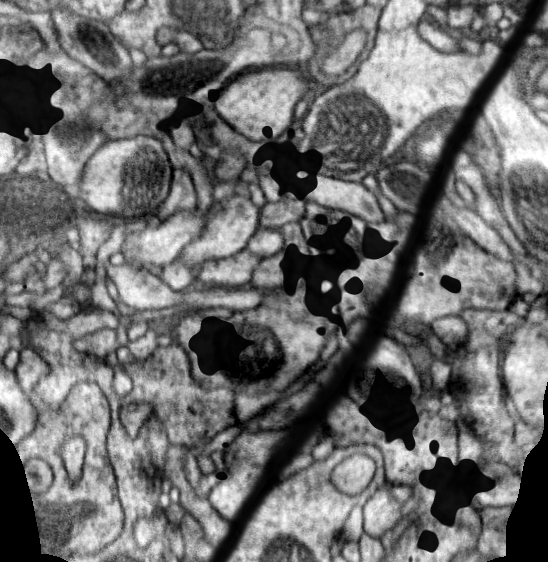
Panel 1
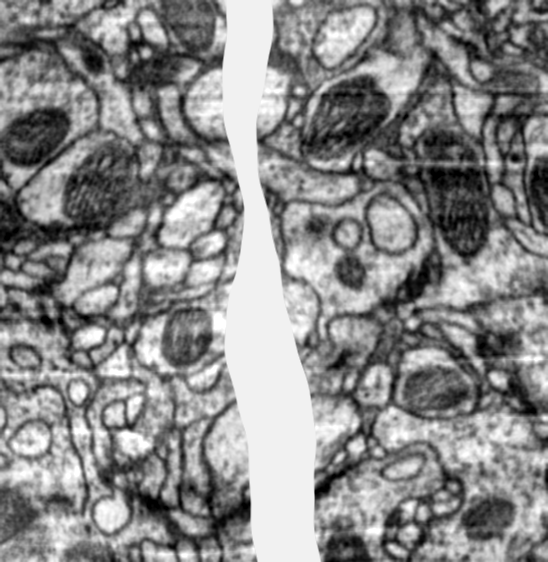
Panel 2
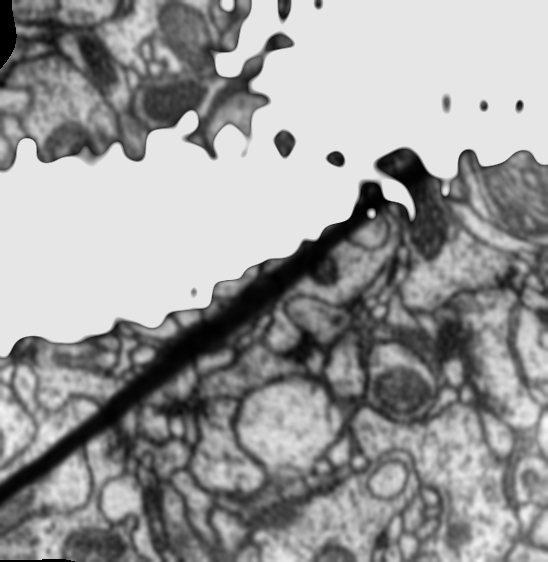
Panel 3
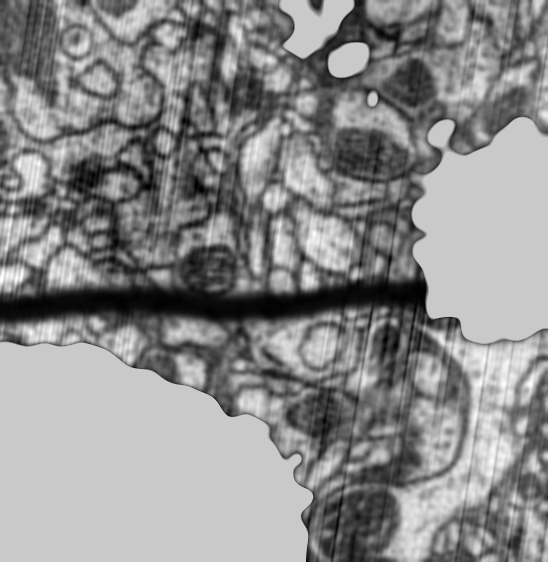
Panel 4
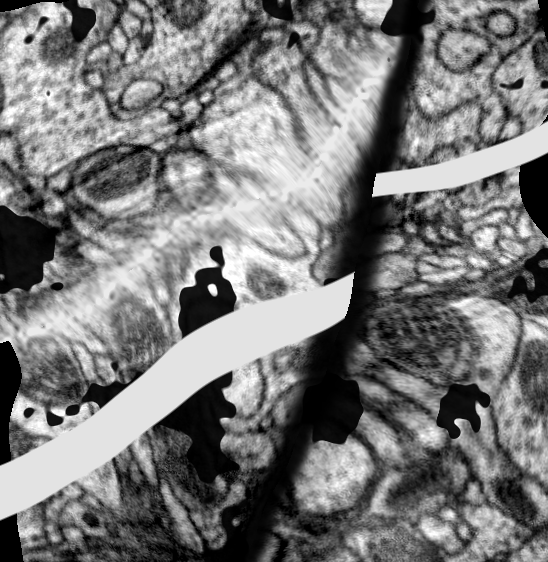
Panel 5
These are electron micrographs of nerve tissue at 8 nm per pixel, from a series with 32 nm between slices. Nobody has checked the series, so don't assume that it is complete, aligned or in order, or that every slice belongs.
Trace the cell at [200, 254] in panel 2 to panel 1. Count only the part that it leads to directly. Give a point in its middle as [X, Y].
[269, 240]

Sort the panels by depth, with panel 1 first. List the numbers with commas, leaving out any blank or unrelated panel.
1, 4, 3, 5, 2

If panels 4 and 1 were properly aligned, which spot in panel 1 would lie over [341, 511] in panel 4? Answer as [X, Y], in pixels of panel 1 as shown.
[531, 225]

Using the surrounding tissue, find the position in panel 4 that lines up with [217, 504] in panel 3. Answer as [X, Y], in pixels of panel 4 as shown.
[37, 269]

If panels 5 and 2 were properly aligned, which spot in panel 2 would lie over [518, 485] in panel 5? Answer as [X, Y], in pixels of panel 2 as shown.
[83, 66]

